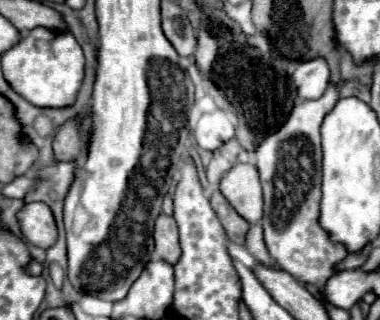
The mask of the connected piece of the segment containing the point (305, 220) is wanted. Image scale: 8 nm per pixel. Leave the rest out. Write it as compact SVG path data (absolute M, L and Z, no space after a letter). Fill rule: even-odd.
M344 80L338 84L330 82L324 96L318 100L296 102L292 116L280 128L280 132L262 140L256 148L256 168L260 172L260 182L264 188L264 242L270 258L286 272L290 272L298 282L324 288L328 278L336 274L336 264L348 254L344 244L332 242L330 234L320 226L320 124L324 116L332 110L332 104L340 98Z

